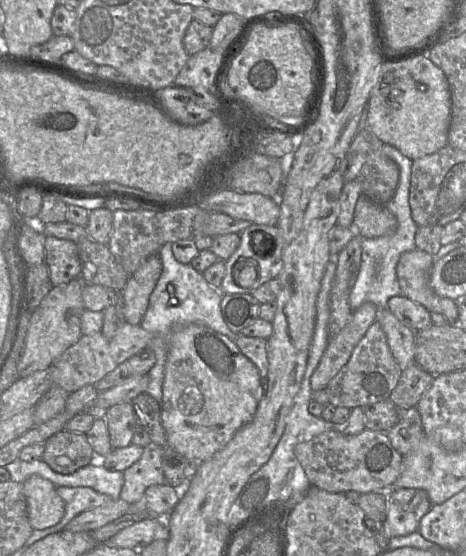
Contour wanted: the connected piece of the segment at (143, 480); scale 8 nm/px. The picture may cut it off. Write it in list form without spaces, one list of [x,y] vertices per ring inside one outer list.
[[[159,446],[144,448],[141,458],[123,471],[122,500],[131,505],[141,505],[149,486],[166,484],[162,471],[163,452],[164,448]]]

